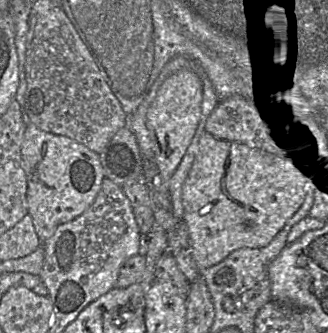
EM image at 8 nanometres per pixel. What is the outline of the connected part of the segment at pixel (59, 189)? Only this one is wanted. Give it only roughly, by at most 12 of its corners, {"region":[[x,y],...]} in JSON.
{"region":[[26,127],[28,215],[43,244],[92,205],[99,154]]}

